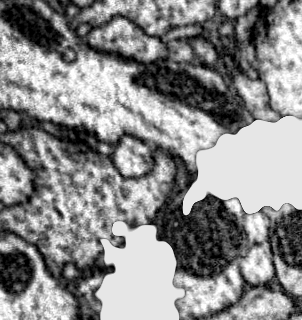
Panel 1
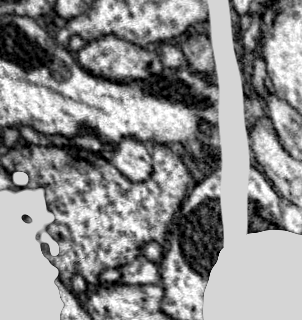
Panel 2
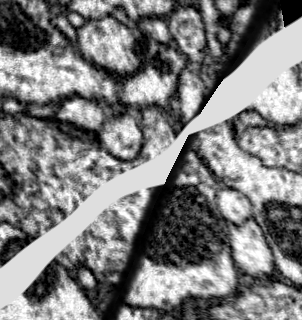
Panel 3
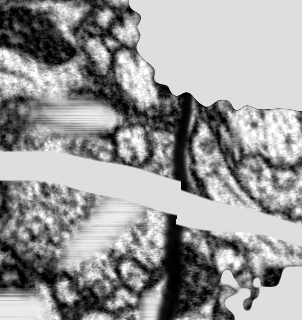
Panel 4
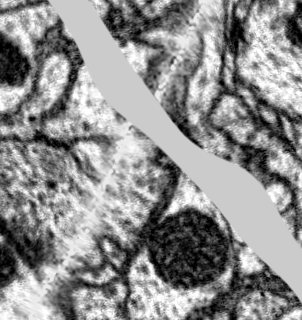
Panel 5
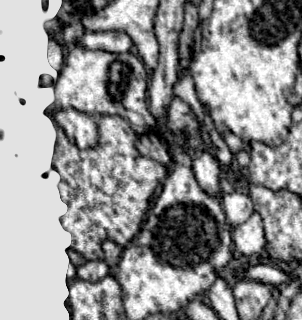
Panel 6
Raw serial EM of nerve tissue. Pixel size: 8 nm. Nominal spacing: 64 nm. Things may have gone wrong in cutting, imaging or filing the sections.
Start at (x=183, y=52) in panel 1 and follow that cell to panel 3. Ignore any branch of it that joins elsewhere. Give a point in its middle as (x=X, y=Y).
(x=160, y=31)

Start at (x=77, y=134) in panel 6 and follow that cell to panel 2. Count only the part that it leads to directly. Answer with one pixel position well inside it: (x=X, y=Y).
(x=132, y=159)

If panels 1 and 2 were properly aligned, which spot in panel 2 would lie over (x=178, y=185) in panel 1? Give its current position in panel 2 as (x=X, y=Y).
(x=188, y=191)

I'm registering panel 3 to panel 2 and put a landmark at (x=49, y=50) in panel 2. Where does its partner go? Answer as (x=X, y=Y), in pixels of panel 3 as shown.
(x=50, y=30)

